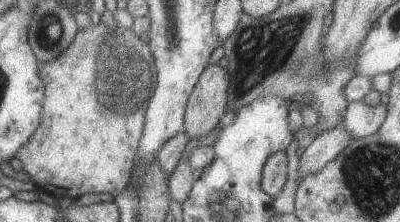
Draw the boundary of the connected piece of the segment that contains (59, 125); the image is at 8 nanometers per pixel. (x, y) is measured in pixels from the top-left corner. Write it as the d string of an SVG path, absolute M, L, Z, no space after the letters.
M103 21L98 24L92 22L87 28L78 30L71 46L64 50L57 58L46 63L38 64L39 76L44 84L44 101L42 102L42 115L40 118L37 130L29 137L29 140L21 145L21 148L16 152L16 158L21 160L22 168L29 173L38 191L55 202L67 203L79 199L83 194L97 194L100 192L109 192L116 196L128 186L131 176L134 161L136 160L136 152L138 151L141 135L144 131L144 122L146 121L146 110L150 98L154 95L156 88L156 62L154 54L151 52L148 42L140 38L132 28L125 29L117 25L115 28L107 26Z

